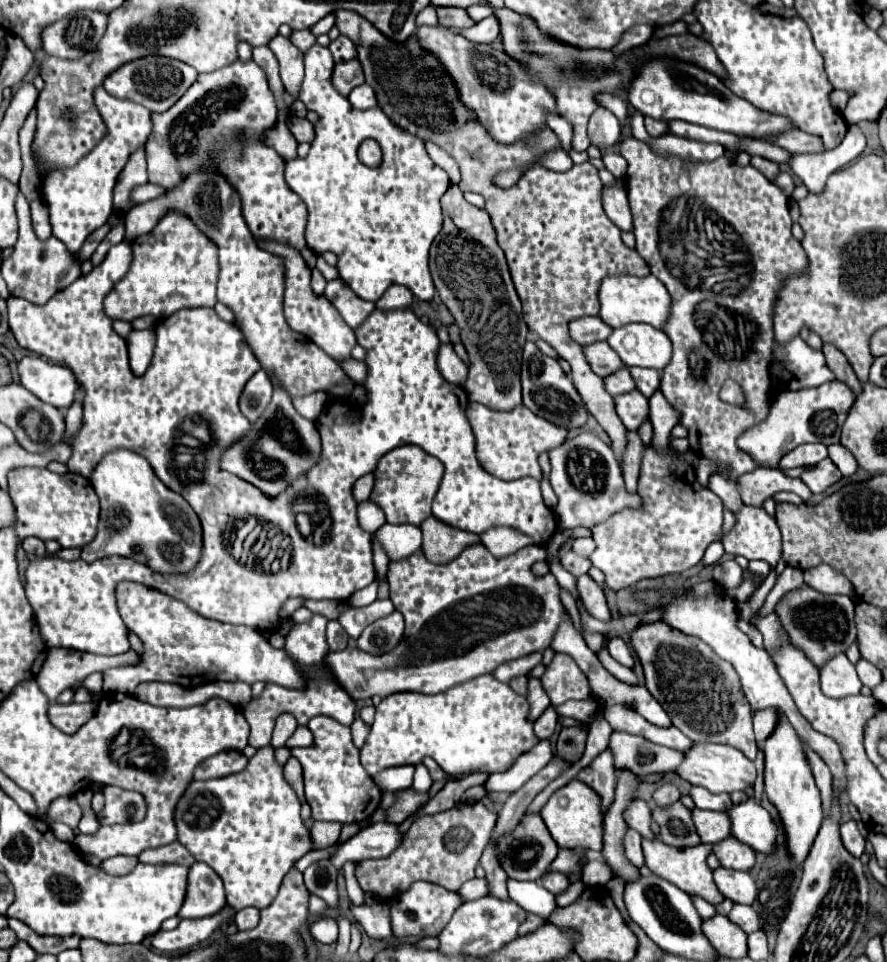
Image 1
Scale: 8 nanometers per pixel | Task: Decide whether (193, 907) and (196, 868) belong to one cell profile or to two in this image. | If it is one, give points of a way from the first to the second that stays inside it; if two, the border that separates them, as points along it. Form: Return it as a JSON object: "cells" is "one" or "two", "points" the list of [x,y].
{"cells":"one","points":[[195,895]]}

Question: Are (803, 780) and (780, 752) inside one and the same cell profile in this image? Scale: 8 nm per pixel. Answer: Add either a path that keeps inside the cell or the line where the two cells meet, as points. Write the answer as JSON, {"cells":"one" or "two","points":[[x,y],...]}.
{"cells":"one","points":[[795,765]]}

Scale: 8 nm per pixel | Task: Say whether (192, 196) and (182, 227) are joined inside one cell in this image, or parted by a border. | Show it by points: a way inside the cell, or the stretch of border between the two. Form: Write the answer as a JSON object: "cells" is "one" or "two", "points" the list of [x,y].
{"cells":"two","points":[[144,235],[153,231],[157,223],[160,223],[165,215],[175,212],[176,214],[185,214],[199,228],[199,231],[202,231],[217,247]]}

